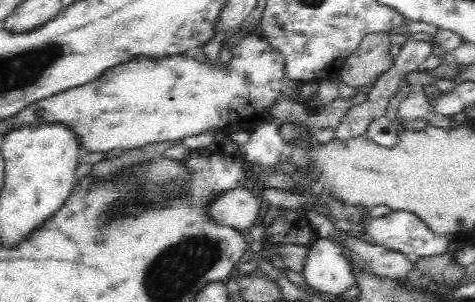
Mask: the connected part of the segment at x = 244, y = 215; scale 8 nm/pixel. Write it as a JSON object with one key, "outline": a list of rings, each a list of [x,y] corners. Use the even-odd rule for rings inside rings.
{"outline":[[[239,188],[216,199],[210,213],[215,221],[248,232],[251,227],[255,227],[262,204],[265,210],[267,205],[264,199],[257,197],[248,188]]]}

